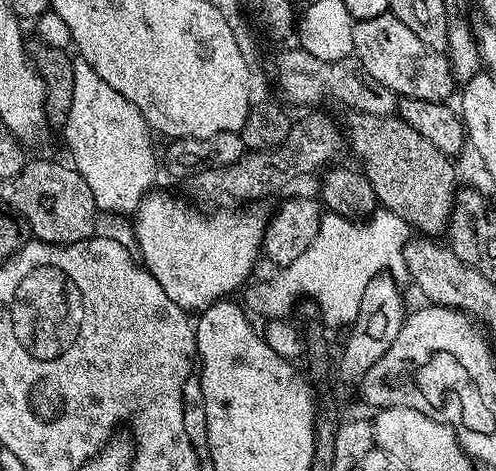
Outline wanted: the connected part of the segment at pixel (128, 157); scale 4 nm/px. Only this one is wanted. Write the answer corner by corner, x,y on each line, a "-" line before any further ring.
75,57
73,64
72,108
68,108
64,127
66,146
74,157
72,165
80,176
84,176
88,188
92,188
92,200
96,200
99,211
106,213
107,210
110,214
133,215
138,205
155,187
153,186
154,177
157,176
158,170
160,174
160,158
159,155
158,158
154,155
154,146
150,143
152,131
146,125
142,113
128,100
124,100
124,96
120,96
116,88
104,84
104,80
100,80
100,76
92,72
92,68
83,58

